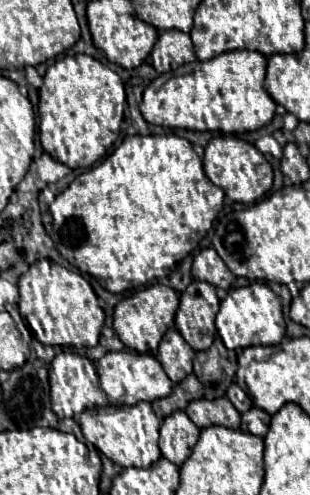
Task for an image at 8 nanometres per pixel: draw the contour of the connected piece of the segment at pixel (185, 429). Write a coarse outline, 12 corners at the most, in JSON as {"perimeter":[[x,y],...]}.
{"perimeter":[[183,410],[161,424],[161,454],[175,466],[191,456],[201,430]]}

